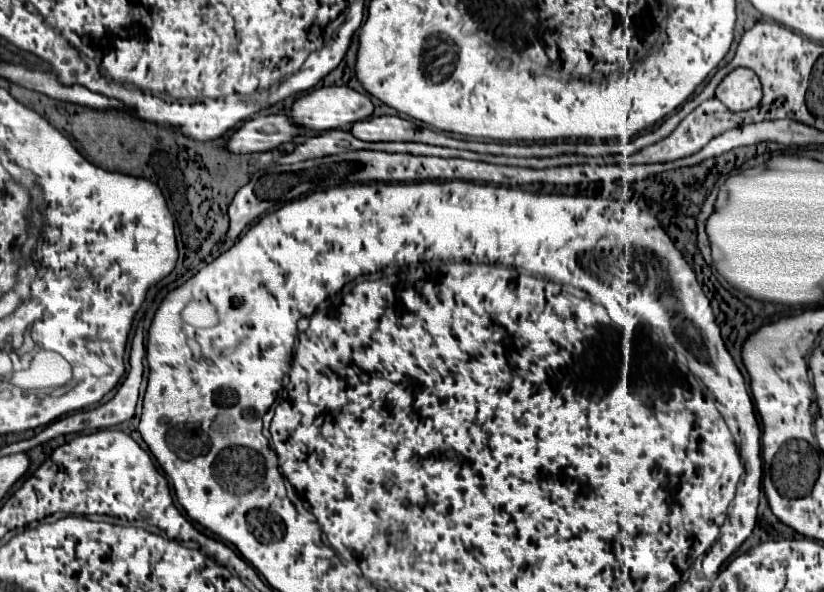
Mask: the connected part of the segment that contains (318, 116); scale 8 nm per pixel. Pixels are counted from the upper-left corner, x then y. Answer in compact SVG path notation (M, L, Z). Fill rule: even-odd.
M316 87L314 91L299 96L290 109L290 121L302 129L310 131L330 131L330 129L344 129L354 121L368 119L374 111L370 97L366 93L358 93L350 87Z

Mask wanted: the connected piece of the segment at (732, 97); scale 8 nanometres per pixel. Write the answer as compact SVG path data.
M734 69L718 85L716 99L720 99L734 113L754 109L762 101L760 79L750 69Z

